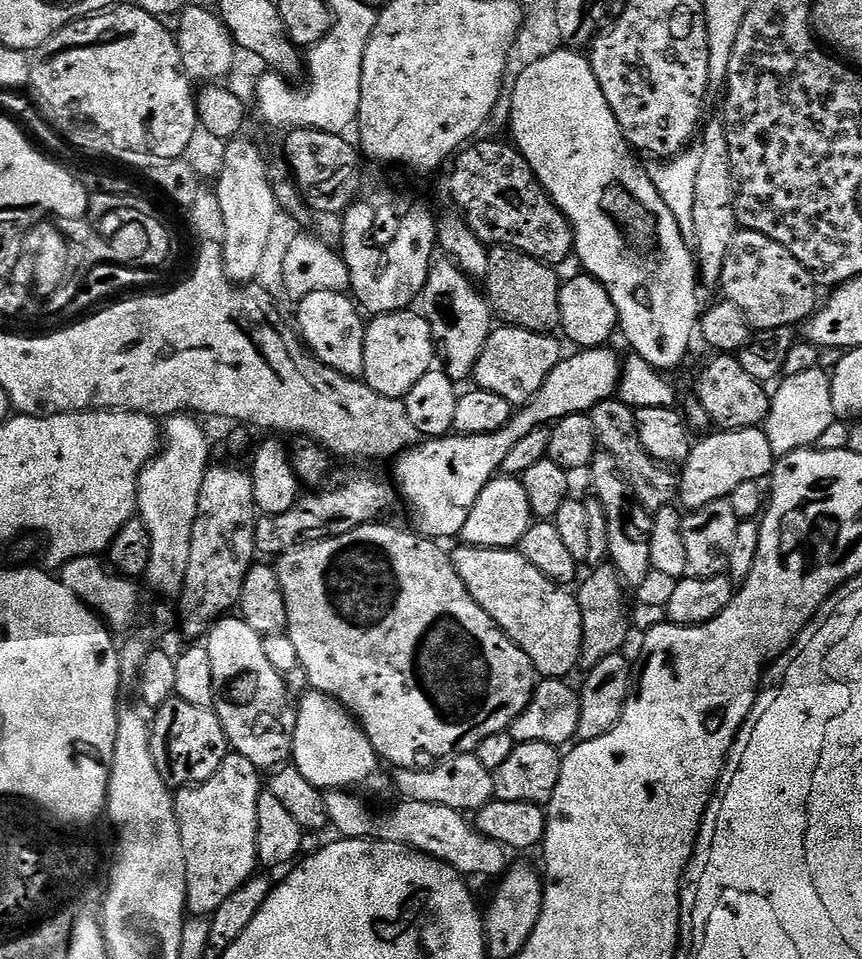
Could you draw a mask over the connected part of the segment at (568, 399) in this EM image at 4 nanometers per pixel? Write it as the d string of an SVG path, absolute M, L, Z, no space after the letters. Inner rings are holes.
M612 346L586 348L573 353L573 356L565 355L558 366L550 370L550 378L542 382L542 390L538 390L538 394L534 394L528 404L517 407L510 422L506 422L502 430L477 436L449 434L428 438L395 457L394 488L399 499L404 499L412 515L411 527L419 535L437 542L445 542L451 536L459 537L462 526L466 526L466 518L470 518L474 502L478 502L478 494L482 494L484 487L496 479L517 442L522 442L522 438L526 438L526 434L536 428L549 427L557 420L579 412L591 413L595 404L611 400L617 395L621 354L619 356Z

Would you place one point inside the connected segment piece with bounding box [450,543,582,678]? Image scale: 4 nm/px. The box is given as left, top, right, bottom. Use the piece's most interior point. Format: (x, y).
(543, 618)

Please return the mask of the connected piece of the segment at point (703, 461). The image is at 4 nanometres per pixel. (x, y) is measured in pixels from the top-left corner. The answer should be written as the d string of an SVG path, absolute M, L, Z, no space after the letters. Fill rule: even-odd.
M763 427L730 428L713 433L713 436L708 436L705 440L697 439L693 443L688 461L679 469L678 504L685 513L710 506L710 502L729 499L732 492L742 486L742 482L763 481L771 477L778 459L770 448L770 441Z

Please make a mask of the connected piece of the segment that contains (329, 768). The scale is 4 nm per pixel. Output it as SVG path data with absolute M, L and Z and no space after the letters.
M308 690L301 696L304 697L298 703L290 760L302 778L321 790L356 790L360 787L380 792L387 784L389 787L389 777L387 780L380 773L380 756L347 708L324 692Z

